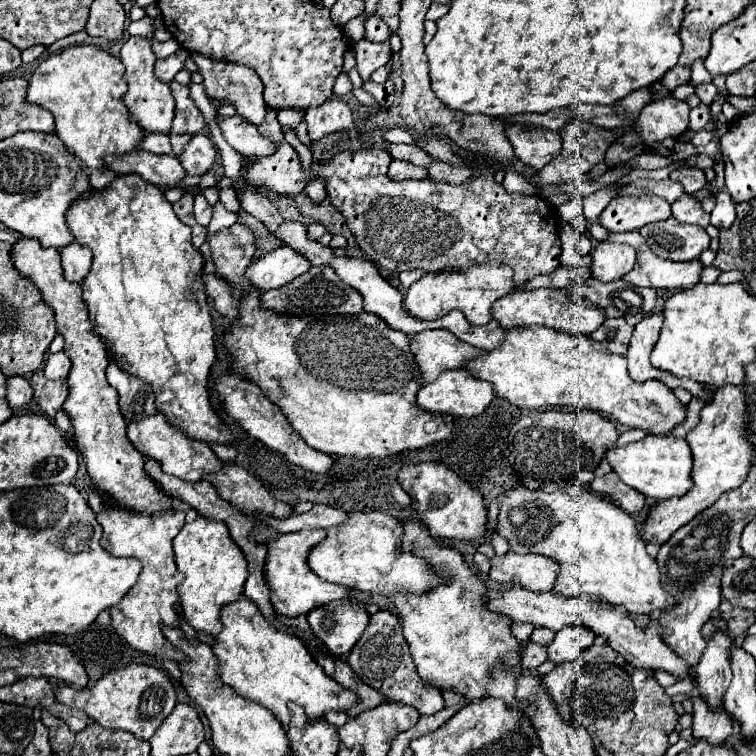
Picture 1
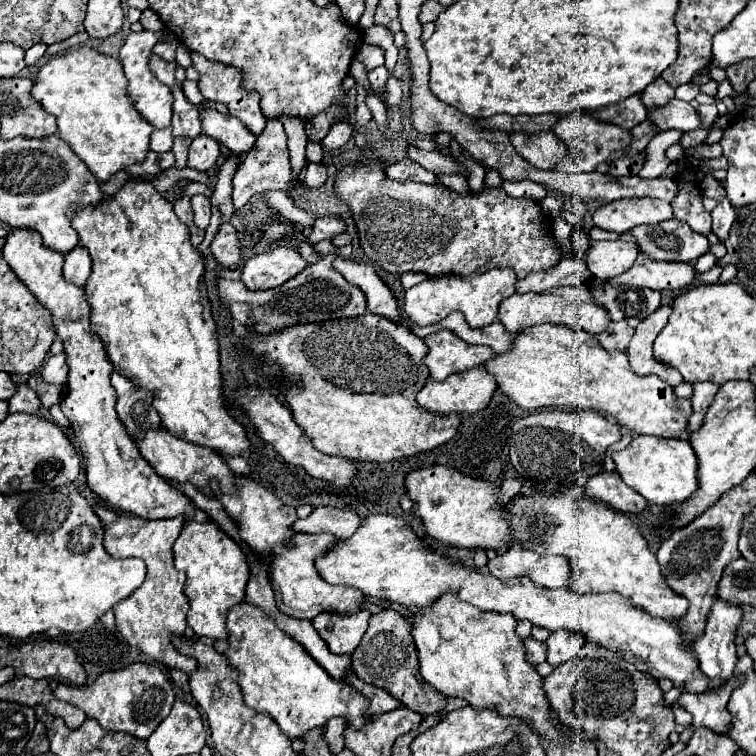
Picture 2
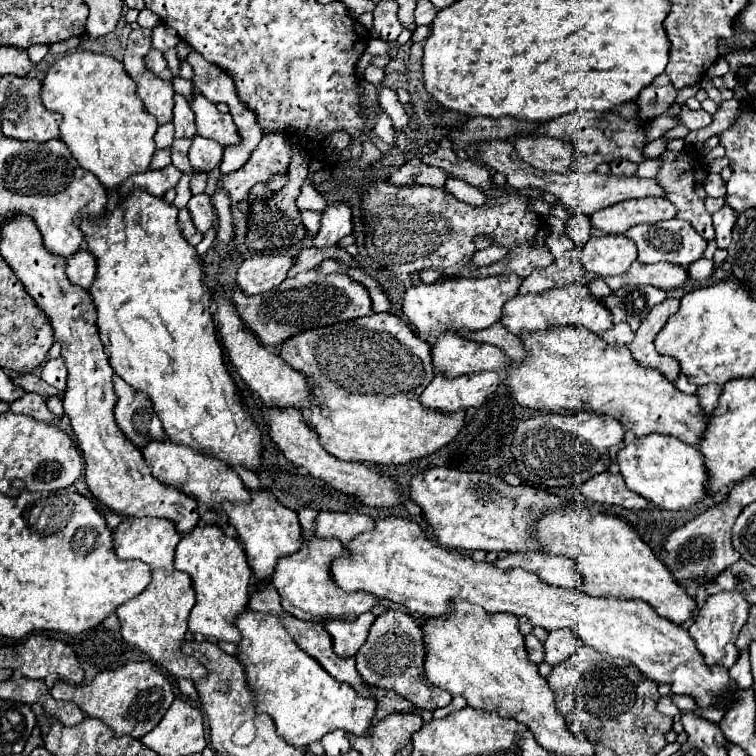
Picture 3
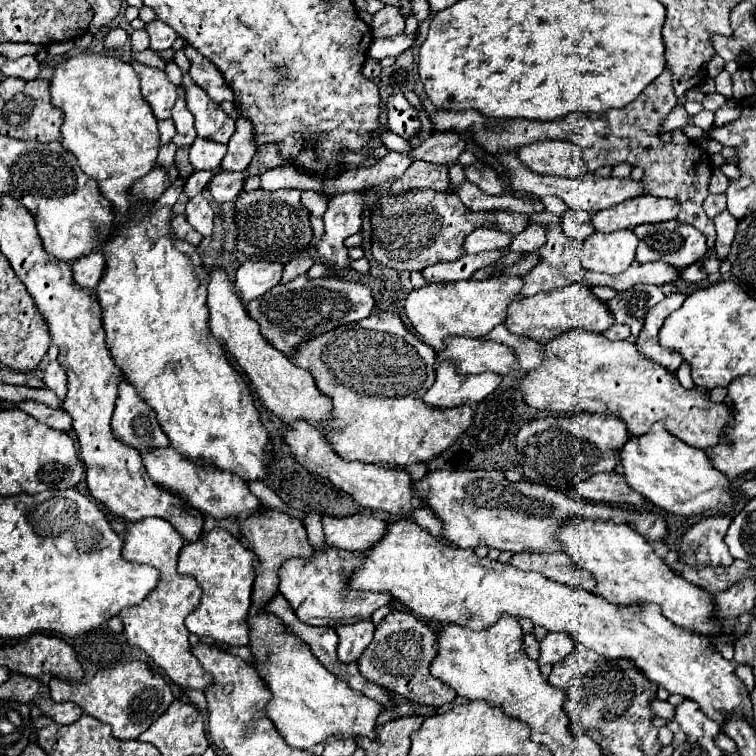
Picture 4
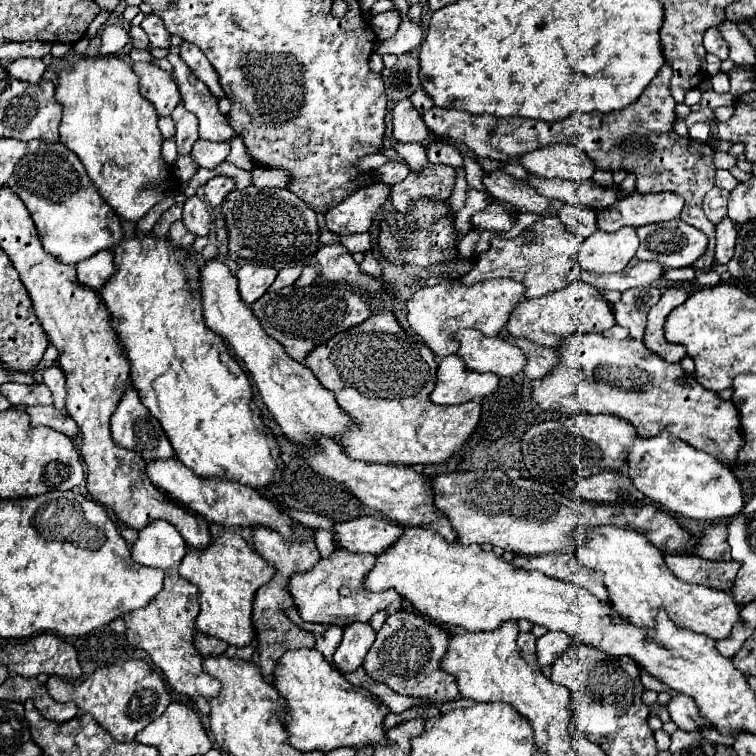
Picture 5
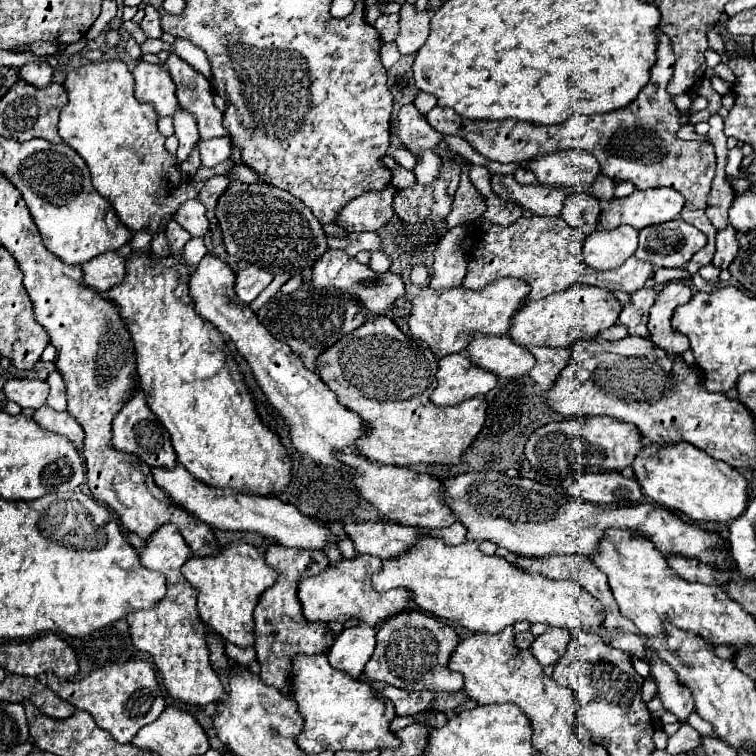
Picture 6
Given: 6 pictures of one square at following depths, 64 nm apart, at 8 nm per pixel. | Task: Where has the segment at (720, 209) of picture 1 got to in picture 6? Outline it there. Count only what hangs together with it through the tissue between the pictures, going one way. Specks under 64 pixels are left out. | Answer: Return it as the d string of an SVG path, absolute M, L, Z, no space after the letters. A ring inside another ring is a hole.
M726 226L722 232L716 234L716 254L712 264L720 270L726 270L734 256L738 254L738 242L736 242L736 232L732 226Z

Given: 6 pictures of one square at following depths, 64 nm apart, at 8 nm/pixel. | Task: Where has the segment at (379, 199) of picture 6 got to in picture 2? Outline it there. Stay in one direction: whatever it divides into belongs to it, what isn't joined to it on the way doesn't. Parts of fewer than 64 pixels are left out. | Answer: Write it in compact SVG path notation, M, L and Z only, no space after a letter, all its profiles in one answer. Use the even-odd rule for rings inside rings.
M328 214L328 216L322 216L314 222L314 228L312 228L312 234L308 236L308 240L310 240L310 244L316 244L320 240L332 240L334 236L344 234L344 232L346 232L344 218Z

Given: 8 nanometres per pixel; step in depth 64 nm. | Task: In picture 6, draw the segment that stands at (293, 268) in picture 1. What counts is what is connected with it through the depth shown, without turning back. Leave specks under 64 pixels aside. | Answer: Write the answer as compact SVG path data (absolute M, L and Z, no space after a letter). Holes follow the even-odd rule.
M248 266L244 270L240 270L240 274L236 276L236 284L234 284L234 294L242 304L250 304L270 282L272 282L272 274L268 270L256 268L256 266Z

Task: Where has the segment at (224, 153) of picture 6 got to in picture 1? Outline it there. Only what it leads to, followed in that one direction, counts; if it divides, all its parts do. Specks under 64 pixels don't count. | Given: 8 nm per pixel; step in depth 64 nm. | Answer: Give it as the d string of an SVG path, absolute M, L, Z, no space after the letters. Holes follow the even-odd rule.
M206 134L194 136L188 142L184 154L180 156L180 164L192 176L206 174L210 170L210 166L214 164L214 160L216 160L216 146Z

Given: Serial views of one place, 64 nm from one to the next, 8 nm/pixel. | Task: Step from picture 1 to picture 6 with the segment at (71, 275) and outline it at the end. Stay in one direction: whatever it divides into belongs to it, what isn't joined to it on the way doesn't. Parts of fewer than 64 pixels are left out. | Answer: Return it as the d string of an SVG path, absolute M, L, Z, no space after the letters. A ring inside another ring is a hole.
M106 252L82 266L84 282L100 294L106 294L110 288L120 286L126 276L126 260L118 252Z

